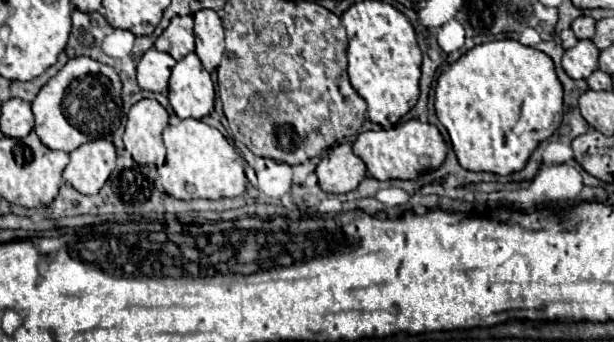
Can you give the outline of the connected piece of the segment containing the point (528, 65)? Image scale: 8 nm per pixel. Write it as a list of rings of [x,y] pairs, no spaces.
[[[510,38],[489,41],[473,47],[441,73],[435,85],[435,111],[441,125],[449,131],[461,167],[469,171],[511,175],[521,171],[537,145],[559,129],[563,119],[563,85],[557,79],[551,57],[543,51]]]

